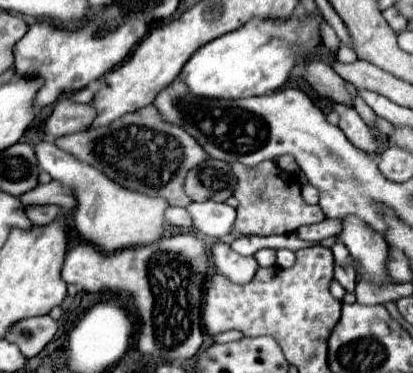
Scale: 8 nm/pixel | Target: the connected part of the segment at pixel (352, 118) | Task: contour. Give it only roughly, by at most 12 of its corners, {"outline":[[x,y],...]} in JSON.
{"outline":[[335,104],[347,140],[375,154],[379,142],[355,108]]}

